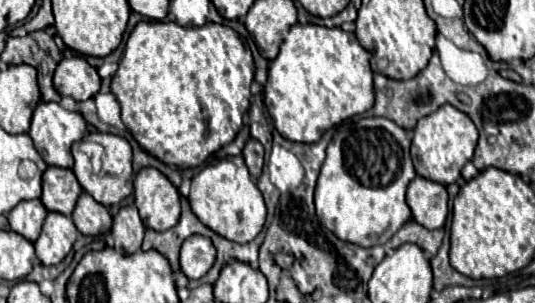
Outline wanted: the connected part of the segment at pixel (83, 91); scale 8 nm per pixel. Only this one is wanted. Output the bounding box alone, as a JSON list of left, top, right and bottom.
[54,55,100,101]

